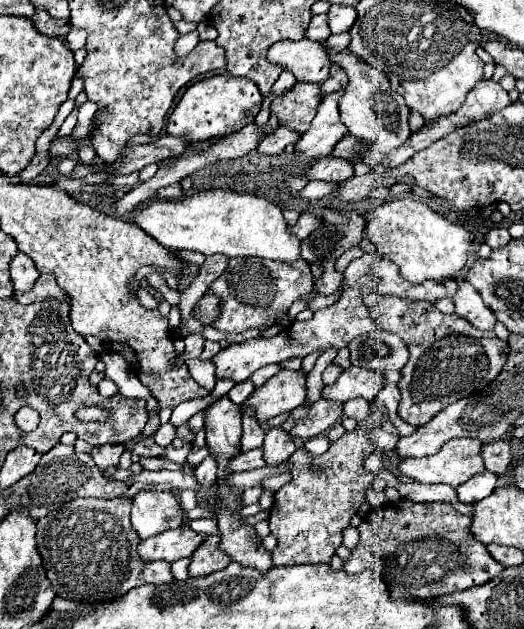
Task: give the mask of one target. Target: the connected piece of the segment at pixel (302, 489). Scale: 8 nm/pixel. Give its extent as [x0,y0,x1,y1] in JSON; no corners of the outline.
[270,425,374,567]

